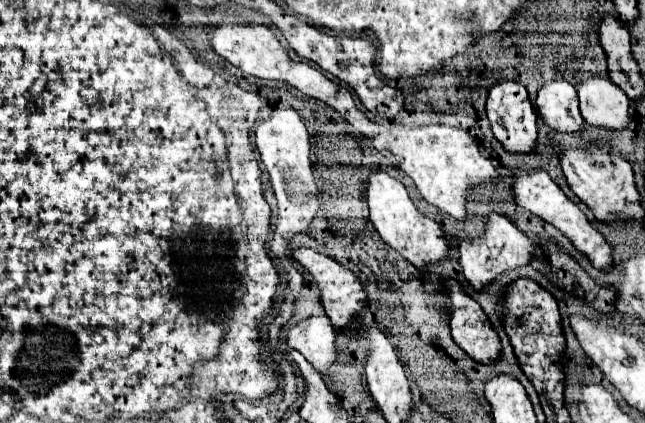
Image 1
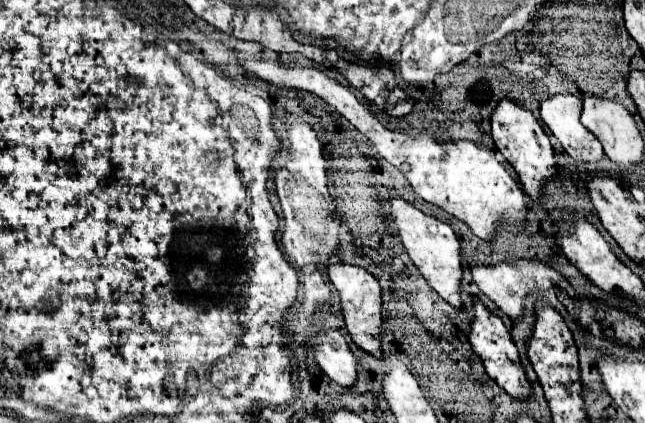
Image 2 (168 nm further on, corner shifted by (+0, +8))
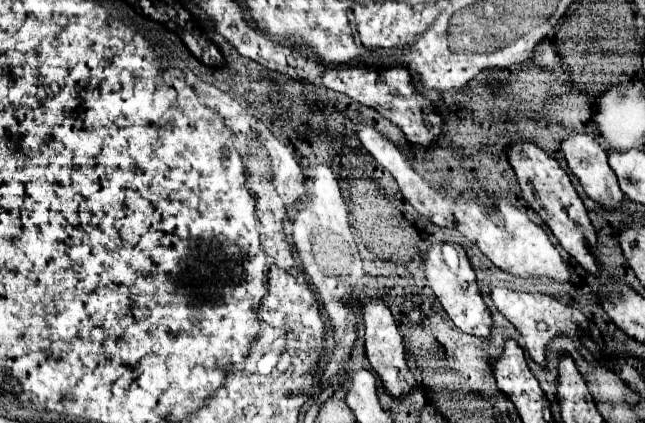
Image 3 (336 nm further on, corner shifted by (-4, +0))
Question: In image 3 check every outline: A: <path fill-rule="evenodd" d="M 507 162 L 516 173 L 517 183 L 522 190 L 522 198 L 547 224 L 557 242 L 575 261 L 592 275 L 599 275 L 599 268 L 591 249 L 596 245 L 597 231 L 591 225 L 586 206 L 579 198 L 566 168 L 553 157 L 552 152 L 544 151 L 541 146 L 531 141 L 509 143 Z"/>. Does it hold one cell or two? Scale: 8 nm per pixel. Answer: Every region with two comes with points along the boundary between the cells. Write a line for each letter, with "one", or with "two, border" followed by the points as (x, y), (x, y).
A: one

